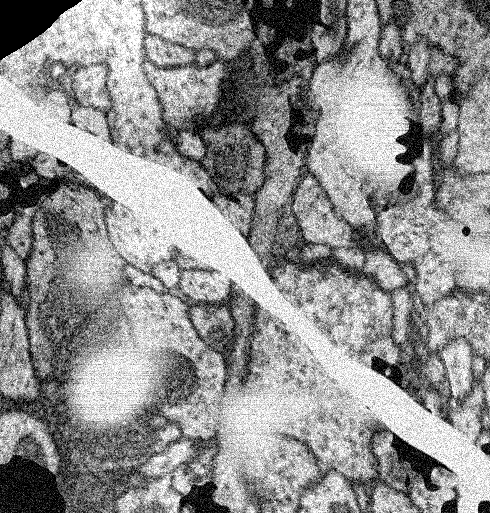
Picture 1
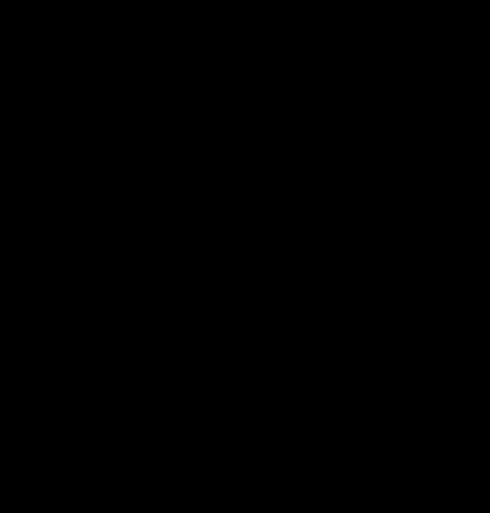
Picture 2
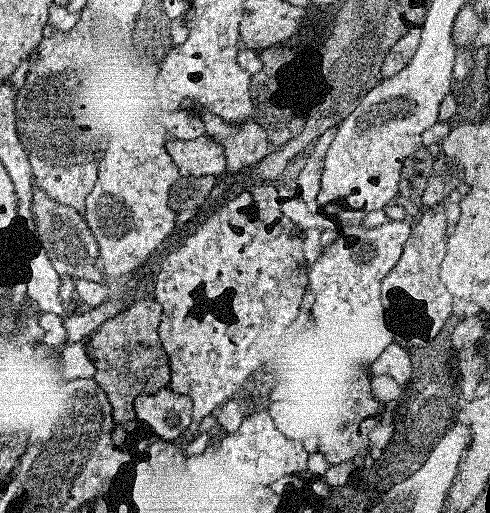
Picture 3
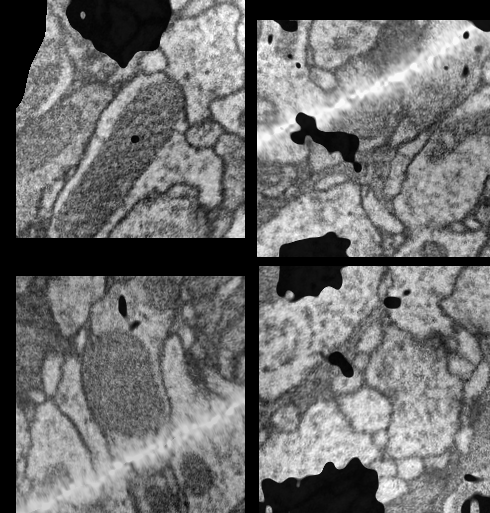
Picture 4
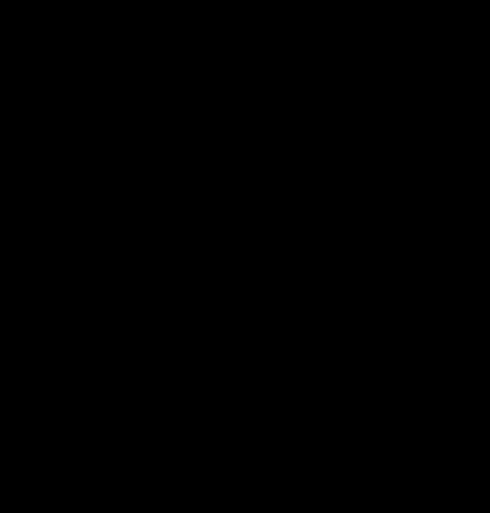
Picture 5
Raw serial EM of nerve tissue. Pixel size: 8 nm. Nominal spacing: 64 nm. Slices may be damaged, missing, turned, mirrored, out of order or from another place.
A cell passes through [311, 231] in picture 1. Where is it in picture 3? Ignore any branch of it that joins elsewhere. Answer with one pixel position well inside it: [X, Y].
[309, 183]

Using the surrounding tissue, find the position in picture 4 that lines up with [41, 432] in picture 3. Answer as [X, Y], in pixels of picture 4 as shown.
[110, 126]

